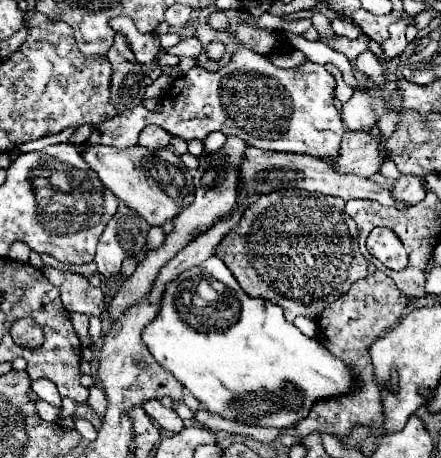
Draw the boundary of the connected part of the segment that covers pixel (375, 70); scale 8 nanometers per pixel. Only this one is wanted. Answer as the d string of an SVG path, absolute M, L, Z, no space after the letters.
M364 50L364 52L356 58L356 66L358 66L358 70L362 70L364 74L368 74L368 76L376 82L376 86L380 86L380 84L386 80L382 62L380 62L380 60L376 58L376 54L370 52L370 50Z

